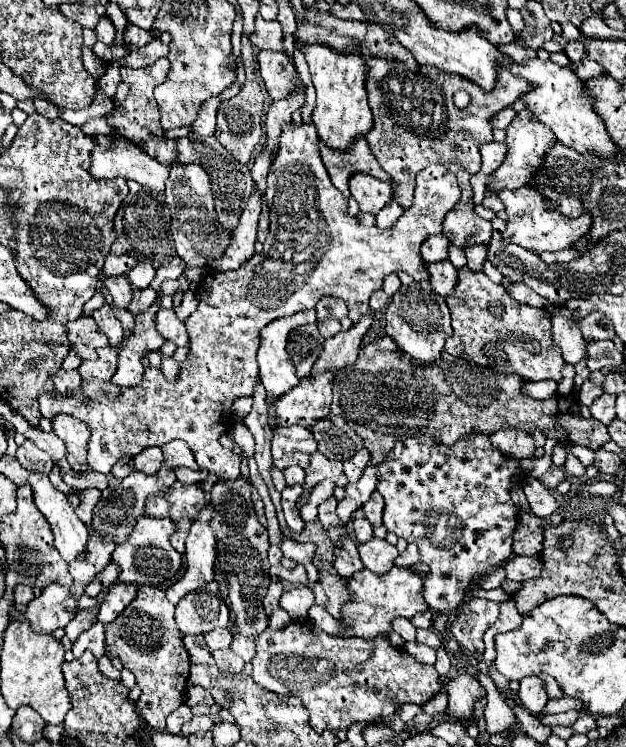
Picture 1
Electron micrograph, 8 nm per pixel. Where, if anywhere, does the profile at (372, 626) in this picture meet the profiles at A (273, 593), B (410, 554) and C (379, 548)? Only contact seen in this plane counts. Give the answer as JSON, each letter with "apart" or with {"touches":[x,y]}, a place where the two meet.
{"A":"apart","B":{"touches":[401,567]},"C":{"touches":[376,572]}}

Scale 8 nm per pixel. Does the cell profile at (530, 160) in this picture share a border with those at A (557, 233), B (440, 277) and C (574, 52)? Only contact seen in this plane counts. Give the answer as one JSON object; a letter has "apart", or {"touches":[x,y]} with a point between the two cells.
{"A":{"touches":[505,189]},"B":"apart","C":"apart"}

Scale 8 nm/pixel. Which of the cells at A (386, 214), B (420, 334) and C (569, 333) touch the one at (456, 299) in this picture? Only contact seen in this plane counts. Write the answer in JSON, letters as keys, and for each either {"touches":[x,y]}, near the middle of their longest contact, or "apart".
{"A":"apart","B":{"touches":[450,321]},"C":{"touches":[555,343]}}

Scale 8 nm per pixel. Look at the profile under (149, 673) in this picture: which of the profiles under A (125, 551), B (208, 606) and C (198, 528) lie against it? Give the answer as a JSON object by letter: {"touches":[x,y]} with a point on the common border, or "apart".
{"A":{"touches":[151,584]},"B":{"touches":[176,622]},"C":{"touches":[166,597]}}

